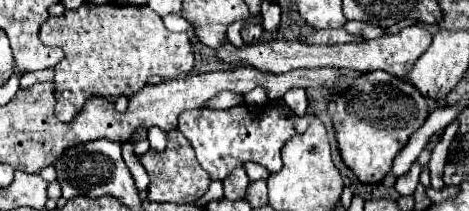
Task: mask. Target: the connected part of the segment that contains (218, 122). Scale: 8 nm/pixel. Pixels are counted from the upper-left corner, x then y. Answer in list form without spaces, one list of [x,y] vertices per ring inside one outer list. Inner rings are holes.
[[[237,105],[225,111],[219,109],[189,109],[179,115],[177,129],[193,145],[199,165],[213,181],[223,181],[235,167],[249,161],[263,165],[269,173],[281,169],[281,147],[293,137],[293,123],[285,119],[273,105]]]

